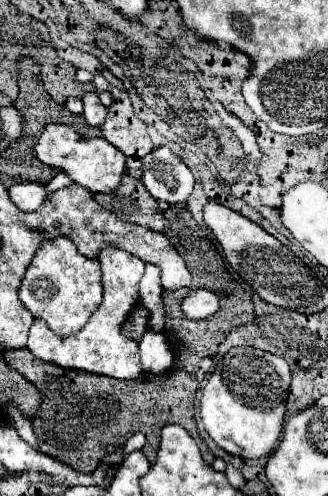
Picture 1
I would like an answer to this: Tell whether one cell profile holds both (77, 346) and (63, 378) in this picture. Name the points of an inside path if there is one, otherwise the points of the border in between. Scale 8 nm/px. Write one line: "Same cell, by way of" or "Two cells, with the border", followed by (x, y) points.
Two cells, with the border (26, 348), (42, 361), (52, 362), (68, 369), (88, 370), (90, 373), (105, 375), (114, 379), (136, 379), (143, 372)

